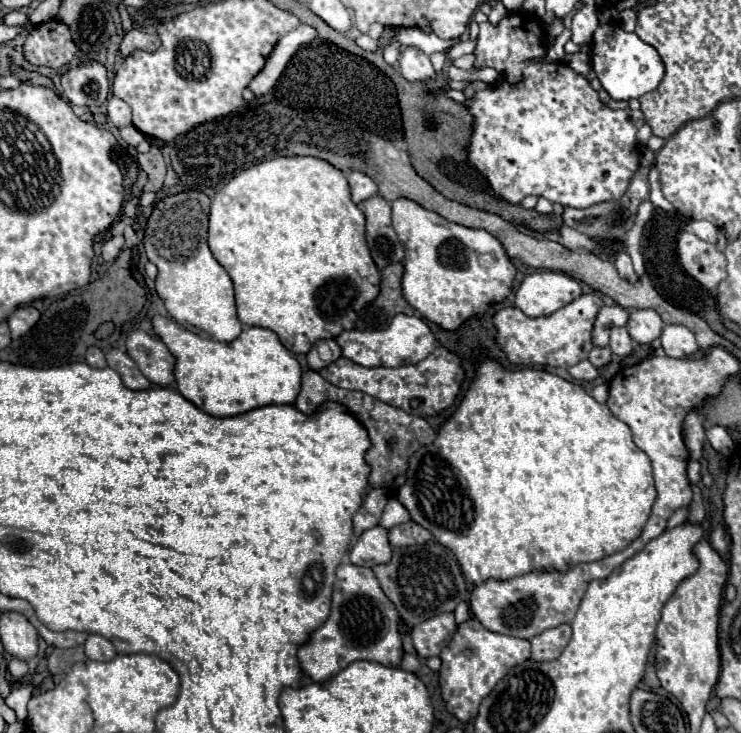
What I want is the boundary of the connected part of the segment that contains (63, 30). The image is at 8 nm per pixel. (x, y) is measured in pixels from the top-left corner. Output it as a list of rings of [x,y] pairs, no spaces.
[[[57,18],[33,26],[23,44],[23,56],[29,64],[63,68],[77,54],[69,26]]]

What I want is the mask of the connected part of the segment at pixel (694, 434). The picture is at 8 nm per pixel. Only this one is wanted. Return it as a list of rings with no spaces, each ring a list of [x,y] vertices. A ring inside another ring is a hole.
[[[691,412],[691,414],[685,418],[683,434],[685,434],[687,448],[689,448],[689,452],[691,452],[691,460],[699,460],[699,458],[701,458],[701,446],[703,446],[703,442],[705,442],[705,430],[703,430],[701,418],[699,418],[695,412]]]

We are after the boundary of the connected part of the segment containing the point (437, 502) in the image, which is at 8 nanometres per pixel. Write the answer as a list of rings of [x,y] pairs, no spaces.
[[[479,348],[479,354],[471,358],[471,364],[475,368],[475,376],[469,384],[469,390],[465,392],[461,404],[457,410],[447,418],[437,432],[437,438],[429,446],[421,446],[411,458],[405,474],[405,484],[397,488],[395,500],[399,500],[411,514],[411,520],[419,526],[425,526],[439,544],[447,546],[455,558],[461,564],[461,570],[469,582],[485,582],[489,578],[497,580],[509,580],[521,574],[527,574],[529,570],[569,570],[575,564],[581,562],[595,562],[605,556],[611,556],[619,550],[625,550],[641,532],[645,522],[649,520],[651,506],[655,502],[655,486],[653,486],[653,472],[651,462],[643,450],[639,450],[633,444],[631,430],[625,422],[613,416],[613,412],[605,406],[595,402],[579,384],[567,382],[547,370],[535,370],[535,368],[523,368],[523,370],[505,370],[501,362],[493,356],[489,356],[487,348]]]

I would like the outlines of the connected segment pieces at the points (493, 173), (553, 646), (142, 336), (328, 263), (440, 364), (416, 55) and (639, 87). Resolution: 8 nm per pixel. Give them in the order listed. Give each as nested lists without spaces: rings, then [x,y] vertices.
[[[519,12],[507,14],[499,24],[479,24],[473,68],[493,68],[501,78],[463,102],[473,116],[467,158],[487,178],[491,190],[509,204],[521,204],[529,194],[573,208],[587,208],[597,202],[621,198],[639,168],[635,134],[645,124],[643,112],[603,108],[585,76],[577,74],[565,62],[545,62],[547,46],[543,44],[543,34],[545,28],[537,18]]]
[[[569,624],[549,628],[549,630],[533,636],[529,640],[531,642],[531,658],[537,662],[557,658],[561,654],[561,650],[569,644],[569,638],[571,638],[571,626]]]
[[[135,330],[127,342],[127,352],[135,360],[141,374],[151,380],[155,386],[171,386],[173,384],[173,364],[175,358],[169,354],[167,346],[159,340],[149,336],[143,330]]]
[[[273,158],[237,174],[213,198],[207,242],[233,280],[239,320],[273,330],[293,354],[307,354],[317,340],[353,330],[363,306],[379,294],[381,272],[365,242],[365,216],[349,196],[347,178],[319,158]]]
[[[435,348],[425,360],[409,366],[399,368],[363,368],[353,364],[347,358],[339,358],[337,362],[331,362],[329,366],[321,368],[319,374],[329,380],[331,384],[345,388],[345,390],[359,390],[373,398],[379,398],[381,402],[393,404],[407,414],[415,414],[421,418],[439,414],[441,410],[449,408],[459,392],[459,384],[463,380],[463,370],[459,366],[459,360],[455,354],[451,354],[445,348]]]
[[[413,46],[403,48],[399,56],[399,66],[401,66],[403,78],[407,78],[409,82],[413,80],[427,82],[429,78],[435,78],[435,70],[429,62],[429,56],[419,48],[413,48]]]
[[[619,22],[601,24],[595,30],[591,40],[591,66],[613,100],[641,98],[643,94],[655,90],[665,74],[657,50],[645,44],[637,34],[625,32]]]

